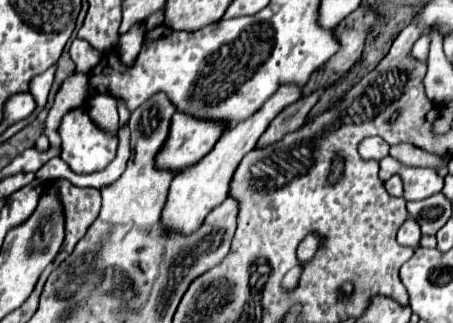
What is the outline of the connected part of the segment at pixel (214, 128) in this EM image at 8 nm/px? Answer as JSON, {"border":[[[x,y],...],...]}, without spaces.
{"border":[[[176,113],[172,117],[170,135],[164,143],[164,151],[160,151],[160,167],[164,169],[184,169],[202,159],[214,143],[224,133],[226,125],[214,119],[198,119],[192,115]]]}

